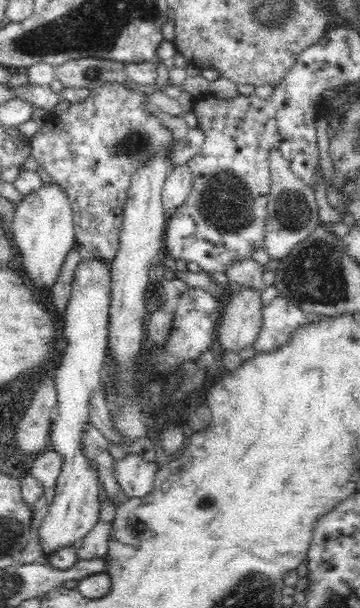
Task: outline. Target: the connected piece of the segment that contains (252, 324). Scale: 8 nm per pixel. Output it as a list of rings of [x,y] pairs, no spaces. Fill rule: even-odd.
[[[252,288],[228,291],[217,327],[219,343],[224,350],[238,353],[241,349],[253,347],[263,320],[260,298],[260,292]]]

